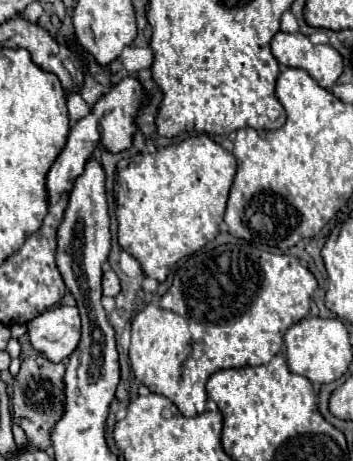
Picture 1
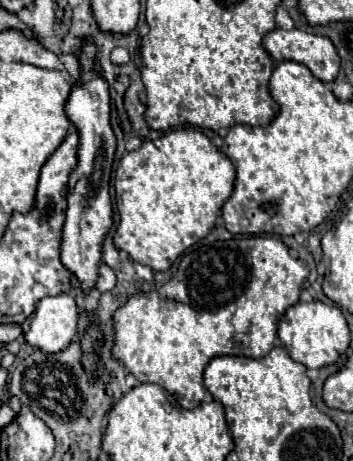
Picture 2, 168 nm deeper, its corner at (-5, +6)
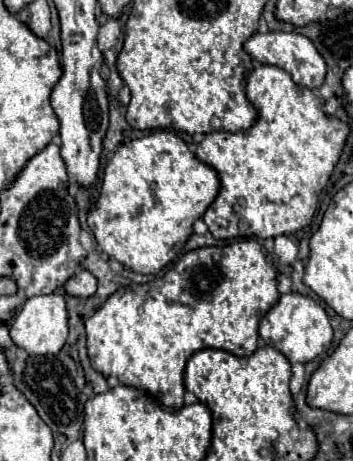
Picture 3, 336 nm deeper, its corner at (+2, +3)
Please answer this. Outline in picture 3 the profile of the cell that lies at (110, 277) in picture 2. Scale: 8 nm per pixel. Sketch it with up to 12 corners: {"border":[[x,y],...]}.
{"border":[[79,270],[65,282],[65,294],[75,298],[93,296],[97,280]]}

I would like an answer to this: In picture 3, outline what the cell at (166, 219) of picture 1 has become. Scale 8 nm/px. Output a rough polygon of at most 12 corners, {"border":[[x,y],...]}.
{"border":[[171,132],[121,144],[87,224],[155,274],[219,192]]}

